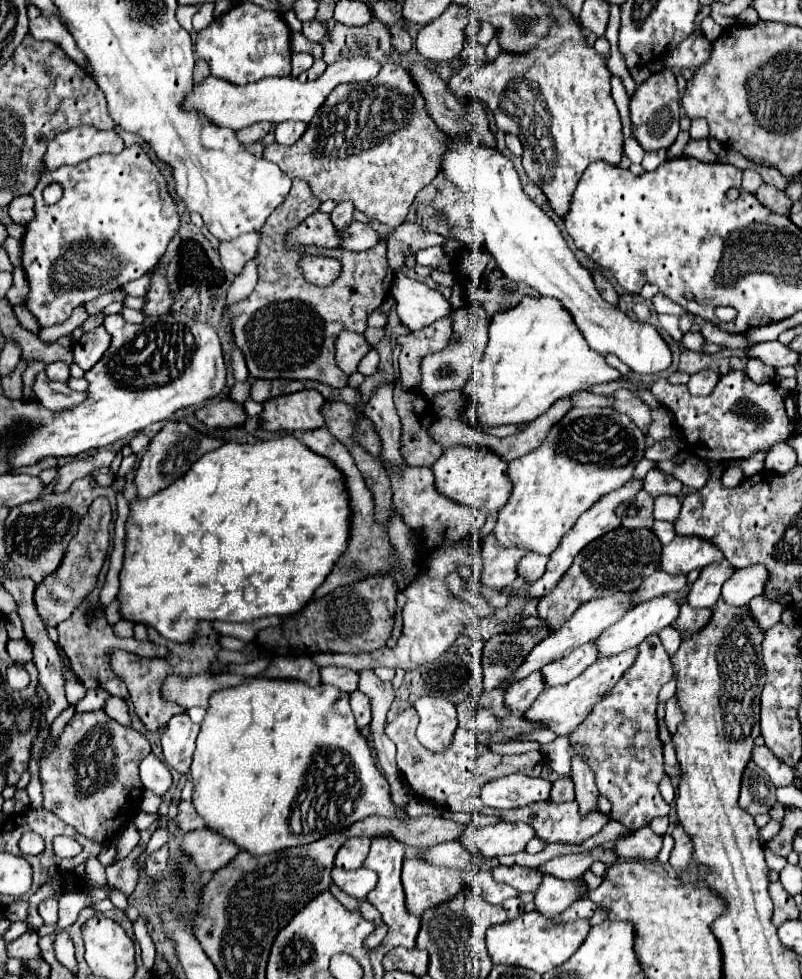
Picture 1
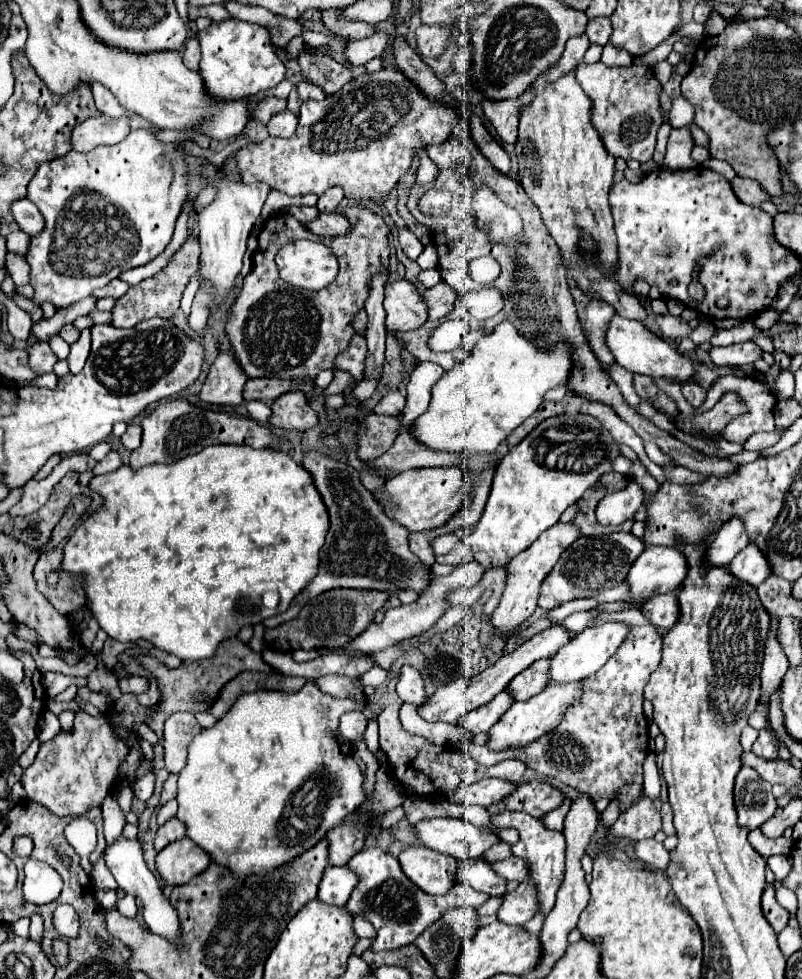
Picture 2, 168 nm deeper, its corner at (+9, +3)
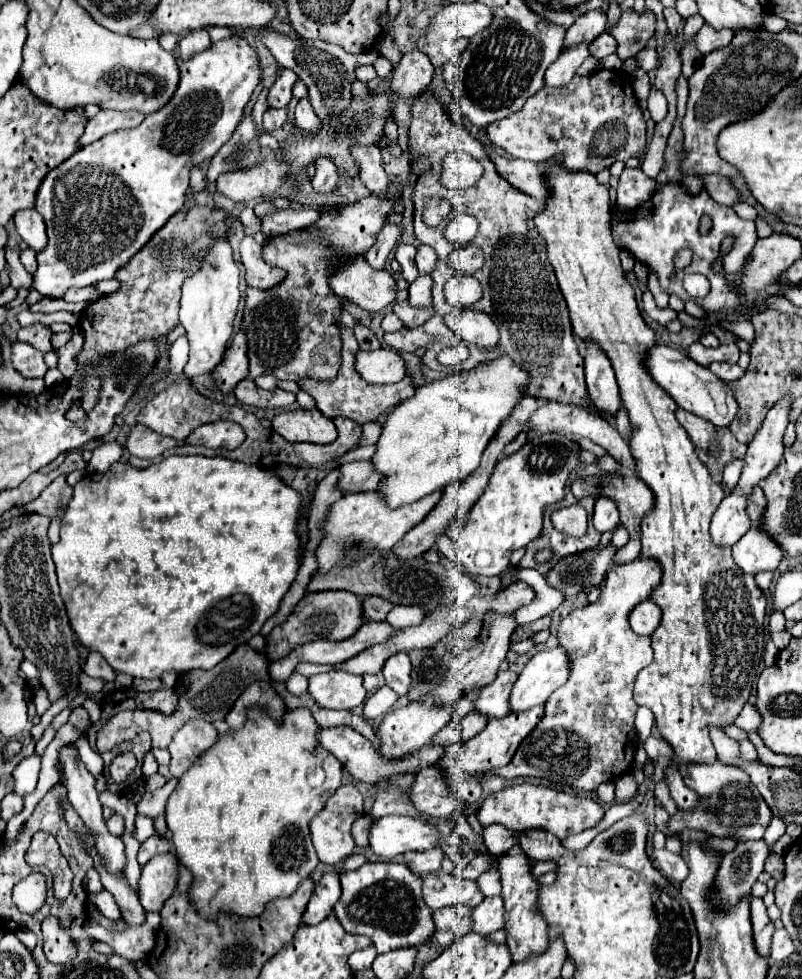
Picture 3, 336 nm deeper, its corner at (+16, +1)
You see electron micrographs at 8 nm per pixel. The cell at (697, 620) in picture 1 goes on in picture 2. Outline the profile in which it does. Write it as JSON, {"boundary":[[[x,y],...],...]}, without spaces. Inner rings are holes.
{"boundary":[[[659,594],[653,596],[649,602],[643,604],[641,608],[643,616],[657,628],[665,628],[669,630],[677,618],[679,618],[679,606],[677,606],[677,598],[673,594]]]}

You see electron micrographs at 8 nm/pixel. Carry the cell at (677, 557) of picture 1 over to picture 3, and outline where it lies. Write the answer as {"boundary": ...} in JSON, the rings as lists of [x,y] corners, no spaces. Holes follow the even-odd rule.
{"boundary":[[[636,558],[626,562],[624,566],[614,566],[606,584],[602,586],[602,594],[594,604],[588,604],[580,610],[570,612],[560,628],[558,640],[572,654],[572,674],[564,686],[560,686],[546,702],[546,714],[536,726],[536,730],[520,744],[512,762],[500,770],[498,776],[516,778],[516,776],[538,776],[538,778],[554,778],[554,782],[562,782],[572,790],[594,792],[602,782],[616,780],[622,774],[632,770],[634,750],[638,748],[638,732],[634,728],[636,702],[632,698],[632,688],[636,674],[652,662],[650,636],[634,634],[628,626],[628,614],[632,608],[650,598],[652,590],[660,584],[660,564],[652,562],[652,558]]]}

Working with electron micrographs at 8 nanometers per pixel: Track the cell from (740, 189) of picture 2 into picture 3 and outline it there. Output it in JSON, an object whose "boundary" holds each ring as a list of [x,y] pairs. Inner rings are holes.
{"boundary":[[[708,174],[704,186],[718,204],[734,206],[740,202],[740,192],[734,188],[734,184],[728,178],[720,178],[720,174]]]}

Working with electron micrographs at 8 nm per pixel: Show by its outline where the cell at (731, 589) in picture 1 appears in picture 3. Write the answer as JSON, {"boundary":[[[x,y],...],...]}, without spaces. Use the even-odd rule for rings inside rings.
{"boundary":[[[750,528],[734,546],[732,546],[734,562],[738,564],[744,574],[758,574],[766,570],[776,570],[784,552],[768,534],[760,532],[758,528]]]}

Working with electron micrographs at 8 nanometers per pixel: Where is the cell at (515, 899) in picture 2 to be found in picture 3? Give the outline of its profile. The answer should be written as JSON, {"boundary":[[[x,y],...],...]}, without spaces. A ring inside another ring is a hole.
{"boundary":[[[500,896],[496,898],[484,898],[480,906],[474,908],[474,932],[478,934],[492,934],[496,930],[504,928],[504,900]]]}

